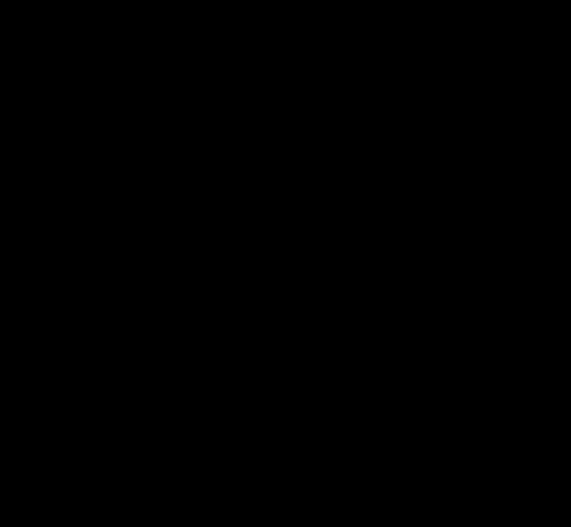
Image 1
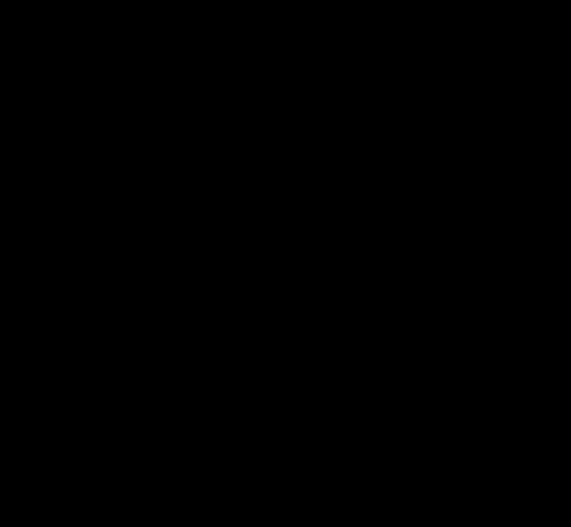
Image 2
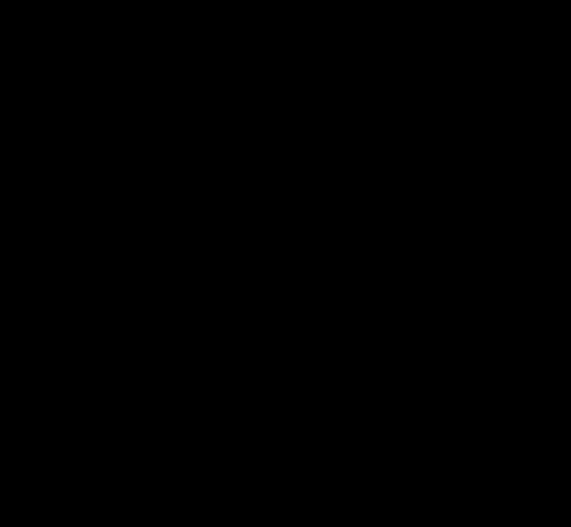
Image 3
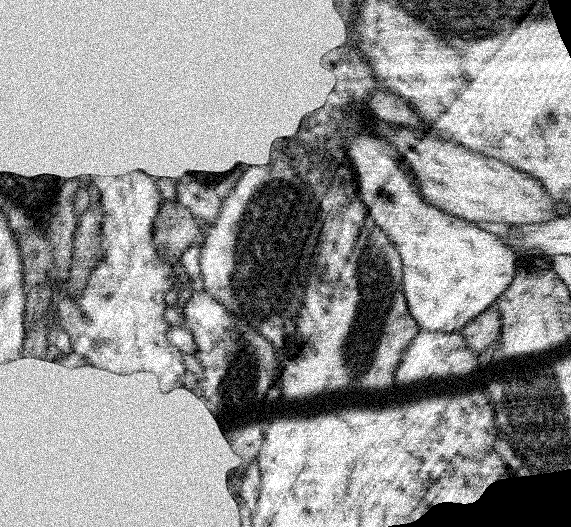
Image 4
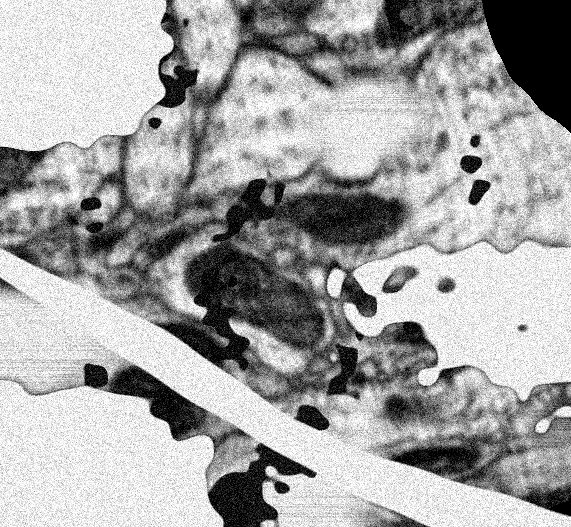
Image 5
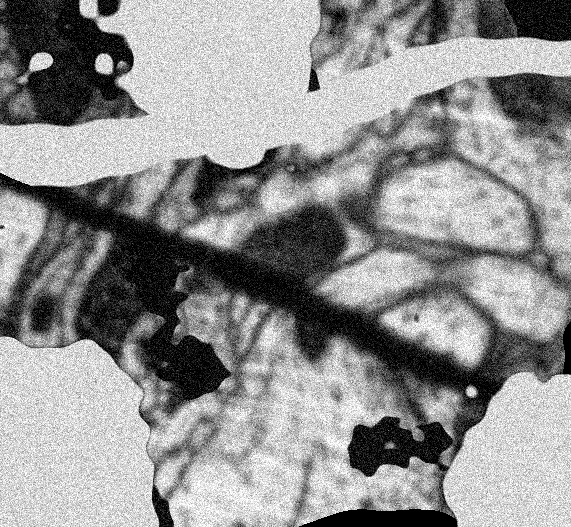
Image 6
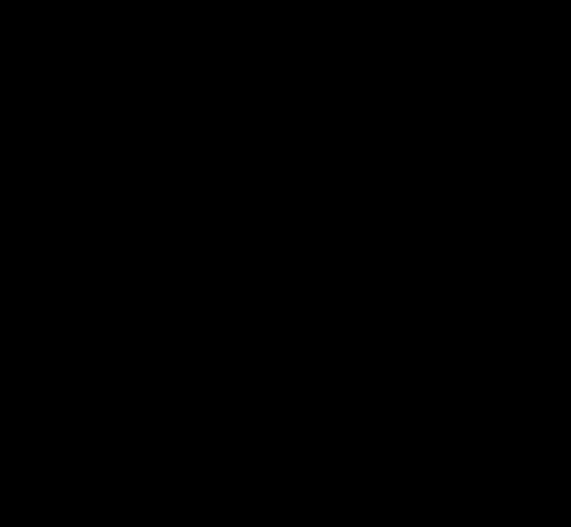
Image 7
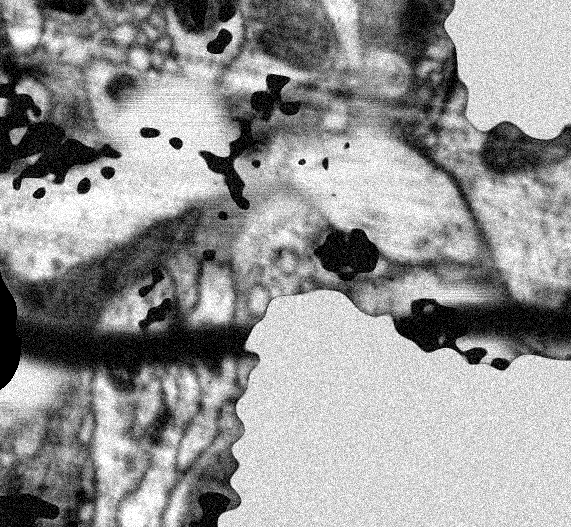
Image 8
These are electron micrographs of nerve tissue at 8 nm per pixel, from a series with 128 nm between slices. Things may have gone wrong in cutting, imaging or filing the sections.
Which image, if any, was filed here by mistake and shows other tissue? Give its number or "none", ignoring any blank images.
none

